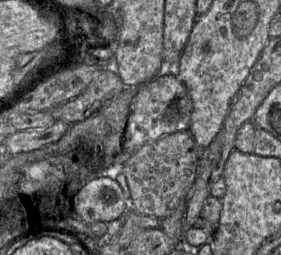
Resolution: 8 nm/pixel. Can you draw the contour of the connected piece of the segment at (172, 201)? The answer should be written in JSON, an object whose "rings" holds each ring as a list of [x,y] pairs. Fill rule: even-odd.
{"rings":[[[189,131],[164,135],[138,149],[122,167],[131,195],[129,209],[163,219],[171,214],[192,185],[199,163],[197,145]]]}

